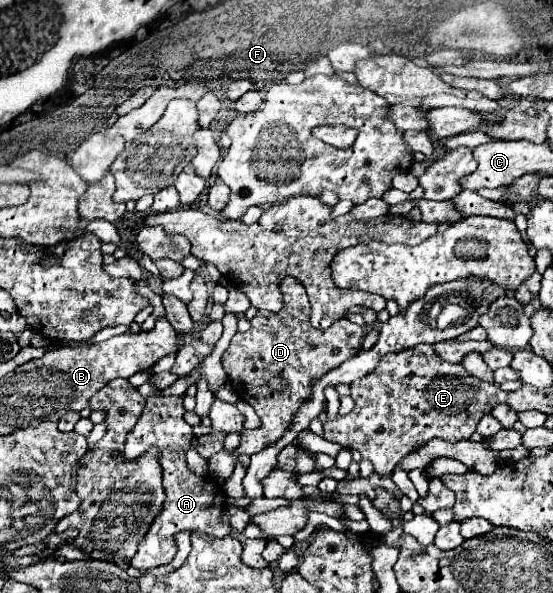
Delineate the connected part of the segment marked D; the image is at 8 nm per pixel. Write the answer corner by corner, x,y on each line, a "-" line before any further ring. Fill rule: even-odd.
284,278
280,282
280,292
284,298
282,310
260,310
252,318
252,328
248,332
236,332
228,350
222,356
222,366
230,378
232,388
236,390
240,400
248,402
258,412
262,424
254,430
244,430
240,446
234,452
222,448
222,452
214,454
208,460
210,472
220,480
230,478
240,454
252,456
282,438
284,432
292,426
296,412
310,398
314,380
322,378
334,366
340,366
346,358
354,356
360,350
364,328
350,322
348,318
336,320
326,330
310,326
310,304
306,300
304,286
296,278
-
270,374
282,374
288,382
286,390
270,390
266,386
266,378

